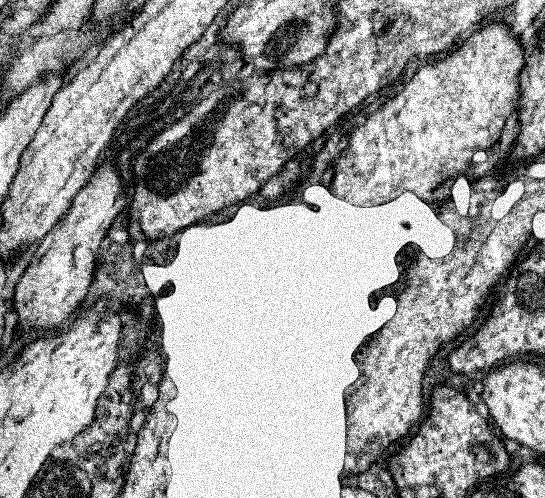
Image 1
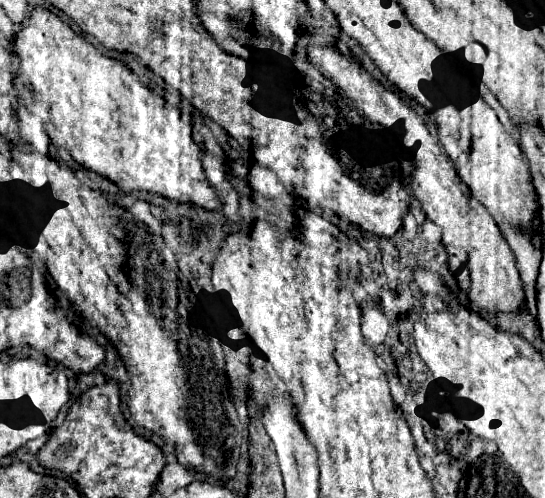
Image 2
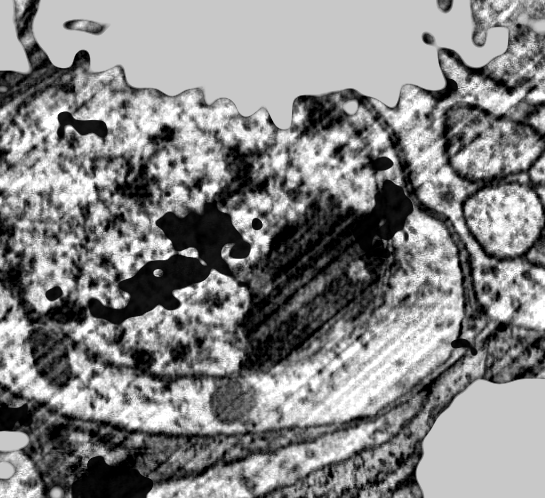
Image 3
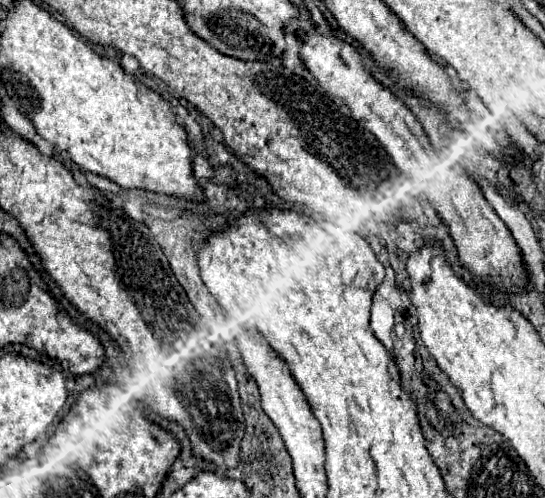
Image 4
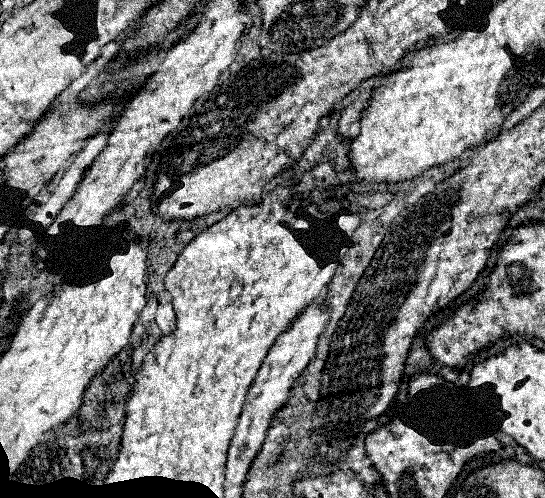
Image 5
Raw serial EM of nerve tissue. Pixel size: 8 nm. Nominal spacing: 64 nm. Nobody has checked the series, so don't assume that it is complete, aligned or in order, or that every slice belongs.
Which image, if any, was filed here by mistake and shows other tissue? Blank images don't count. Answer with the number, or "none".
3

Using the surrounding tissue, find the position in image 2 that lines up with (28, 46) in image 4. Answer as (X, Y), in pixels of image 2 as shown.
(34, 42)

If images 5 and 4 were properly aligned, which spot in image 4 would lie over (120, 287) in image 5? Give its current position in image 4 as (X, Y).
(430, 283)

